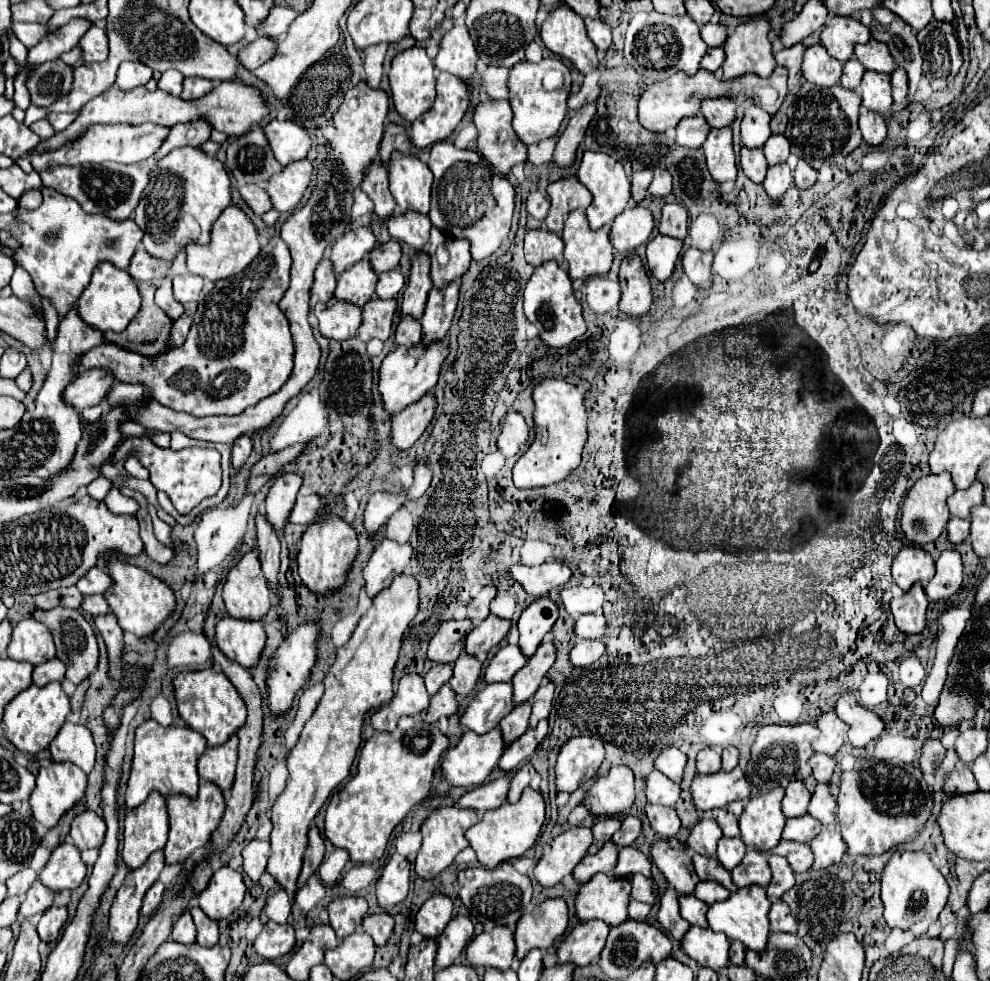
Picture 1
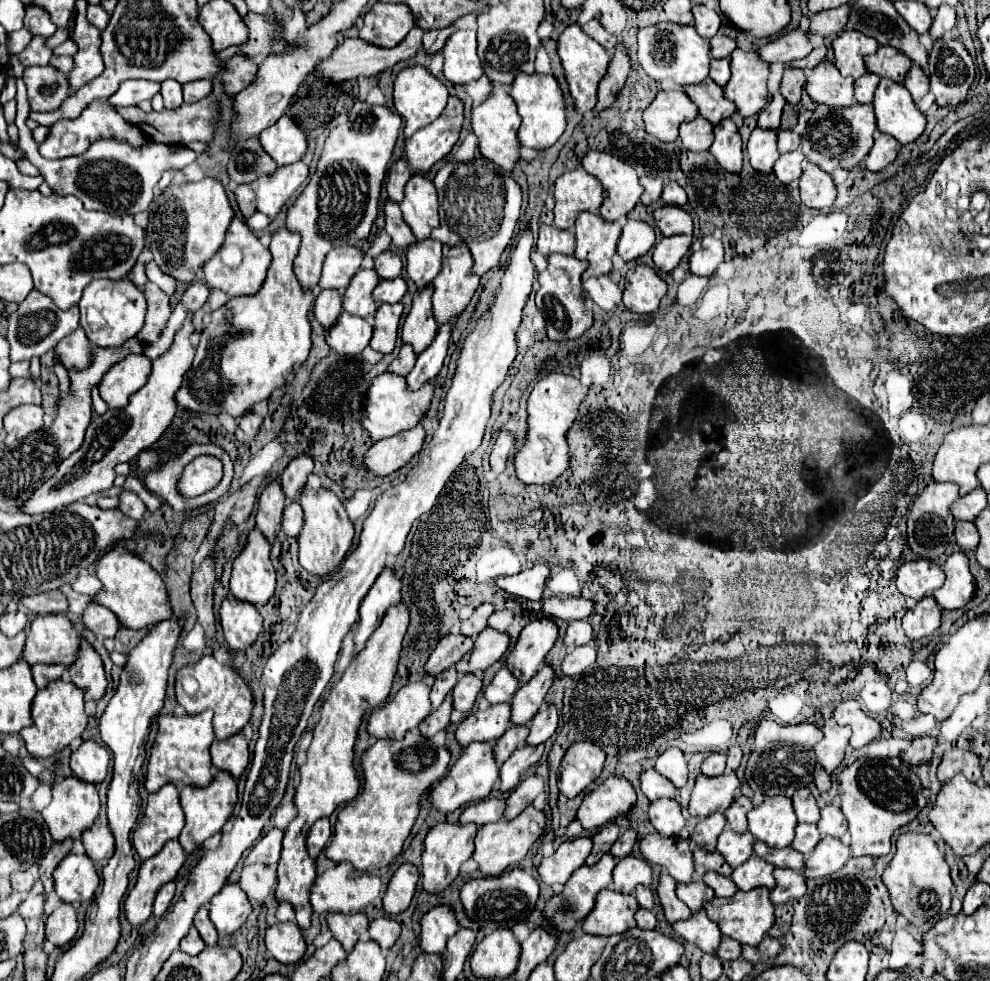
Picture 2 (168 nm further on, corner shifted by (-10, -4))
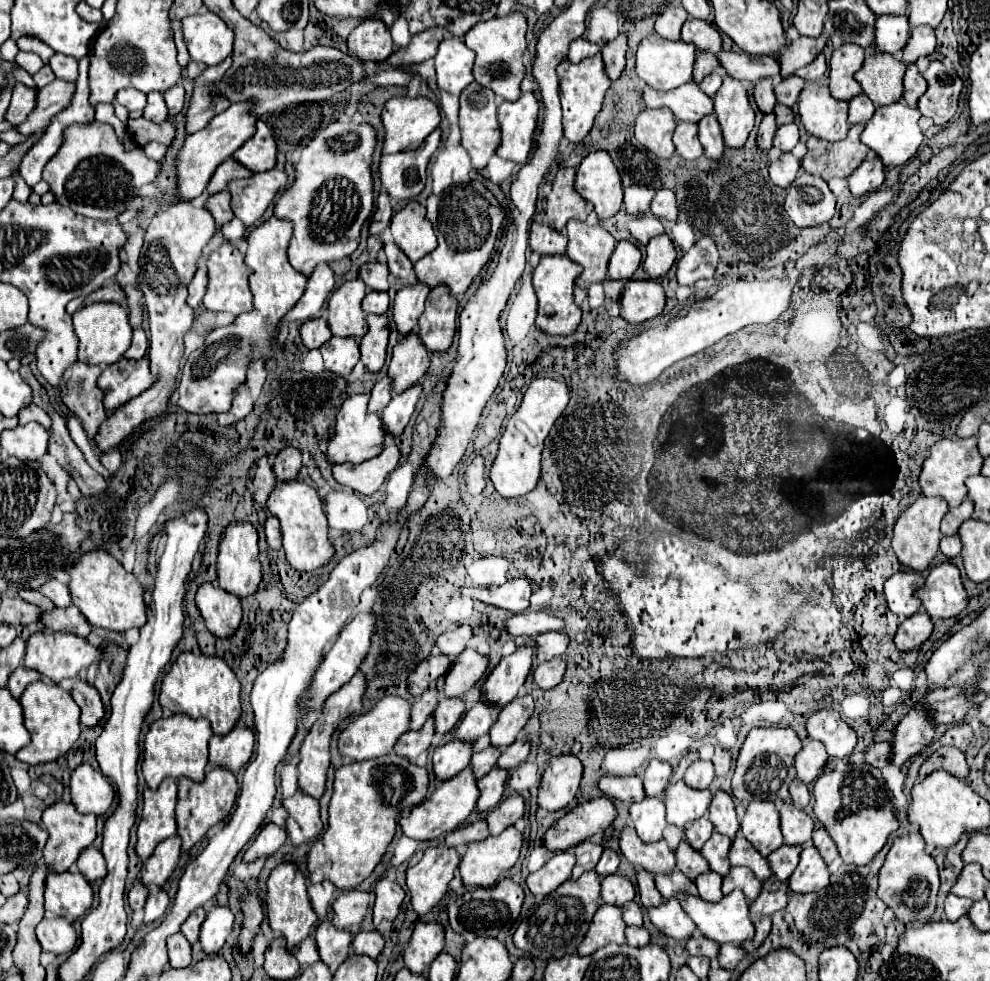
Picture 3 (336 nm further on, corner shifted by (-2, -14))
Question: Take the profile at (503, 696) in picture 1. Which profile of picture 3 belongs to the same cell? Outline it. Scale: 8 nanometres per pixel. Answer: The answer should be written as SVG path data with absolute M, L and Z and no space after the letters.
M456 739L434 749L432 761L434 761L436 779L446 781L454 777L458 771L470 765L472 755L474 755L474 743L458 743Z

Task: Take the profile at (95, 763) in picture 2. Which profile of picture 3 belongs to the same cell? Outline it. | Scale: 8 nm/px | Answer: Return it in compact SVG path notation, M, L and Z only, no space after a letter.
M82 763L72 771L70 791L72 791L72 803L82 813L104 815L114 801L110 781L88 763Z

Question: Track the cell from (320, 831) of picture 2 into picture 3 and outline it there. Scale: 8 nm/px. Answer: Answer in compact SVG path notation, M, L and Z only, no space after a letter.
M296 791L296 795L284 799L284 807L288 809L286 831L294 847L312 843L320 837L322 821L320 821L316 799L304 795L302 791Z

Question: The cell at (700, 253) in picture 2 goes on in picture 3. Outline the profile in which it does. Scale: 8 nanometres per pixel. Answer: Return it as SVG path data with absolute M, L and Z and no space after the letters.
M710 237L698 239L690 251L678 261L678 283L694 285L700 279L712 279L718 263L718 249Z

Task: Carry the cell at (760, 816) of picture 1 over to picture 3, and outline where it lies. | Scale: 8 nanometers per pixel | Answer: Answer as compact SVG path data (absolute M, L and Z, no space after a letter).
M752 801L742 819L742 835L764 855L784 845L780 831L780 813L772 801Z

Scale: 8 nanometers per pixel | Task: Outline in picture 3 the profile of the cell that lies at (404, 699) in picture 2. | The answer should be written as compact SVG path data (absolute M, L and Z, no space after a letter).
M396 695L380 699L368 713L358 715L354 721L346 725L346 729L340 731L338 747L344 757L352 757L354 761L364 761L364 759L376 759L382 755L388 755L400 735L404 735L410 729L410 709L412 705Z

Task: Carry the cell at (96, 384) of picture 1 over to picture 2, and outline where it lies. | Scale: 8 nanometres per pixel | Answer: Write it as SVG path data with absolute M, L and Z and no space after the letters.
M128 355L114 363L114 367L110 367L102 377L98 385L100 397L108 403L108 407L122 409L128 403L128 397L148 381L150 369L152 361L146 355Z

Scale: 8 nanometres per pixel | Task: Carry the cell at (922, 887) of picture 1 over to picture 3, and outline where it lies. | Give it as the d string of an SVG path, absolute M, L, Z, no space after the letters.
M910 831L898 839L894 839L884 867L878 875L878 897L894 911L894 915L904 923L928 921L936 909L938 895L938 865L924 851L924 839L918 831Z

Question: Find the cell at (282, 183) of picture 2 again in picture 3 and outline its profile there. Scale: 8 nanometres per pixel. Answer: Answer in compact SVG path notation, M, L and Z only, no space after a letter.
M278 169L254 173L250 179L230 183L234 215L246 227L252 227L260 221L272 199L286 189L288 189L288 175Z

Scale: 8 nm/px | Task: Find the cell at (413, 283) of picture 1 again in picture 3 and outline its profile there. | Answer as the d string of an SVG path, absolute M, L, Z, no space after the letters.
M416 333L404 335L404 339L394 345L392 361L388 365L388 375L392 377L392 391L400 393L410 385L418 383L428 365L430 353L424 351L424 343L416 339Z

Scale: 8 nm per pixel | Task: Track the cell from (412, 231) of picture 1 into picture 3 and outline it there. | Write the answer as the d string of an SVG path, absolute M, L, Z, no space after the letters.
M416 283L416 287L400 287L394 297L394 323L400 335L410 333L416 327L420 313L424 311L424 301L430 293L430 287L424 283Z

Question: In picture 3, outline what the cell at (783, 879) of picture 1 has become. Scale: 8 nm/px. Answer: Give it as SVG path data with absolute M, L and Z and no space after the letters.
M774 877L764 881L762 893L756 901L750 903L750 911L754 915L774 915L776 911L782 911L788 903L788 885L776 881Z

